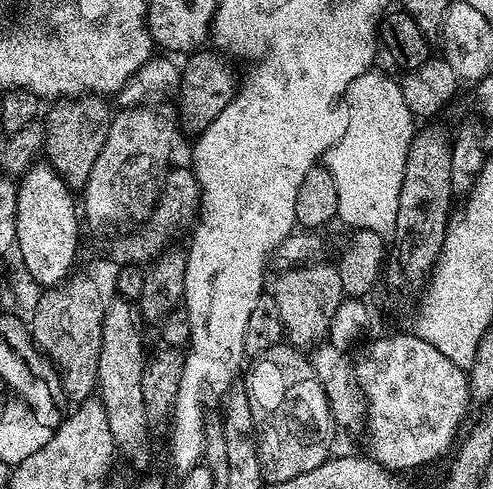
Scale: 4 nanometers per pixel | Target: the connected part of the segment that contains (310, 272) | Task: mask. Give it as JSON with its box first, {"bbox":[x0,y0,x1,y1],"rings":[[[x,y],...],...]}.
{"bbox":[271,262,346,349],"rings":[[[309,262],[280,272],[277,284],[271,287],[273,299],[279,305],[279,317],[283,317],[285,339],[298,349],[313,349],[328,336],[336,310],[346,298],[336,266],[323,262]]]}

